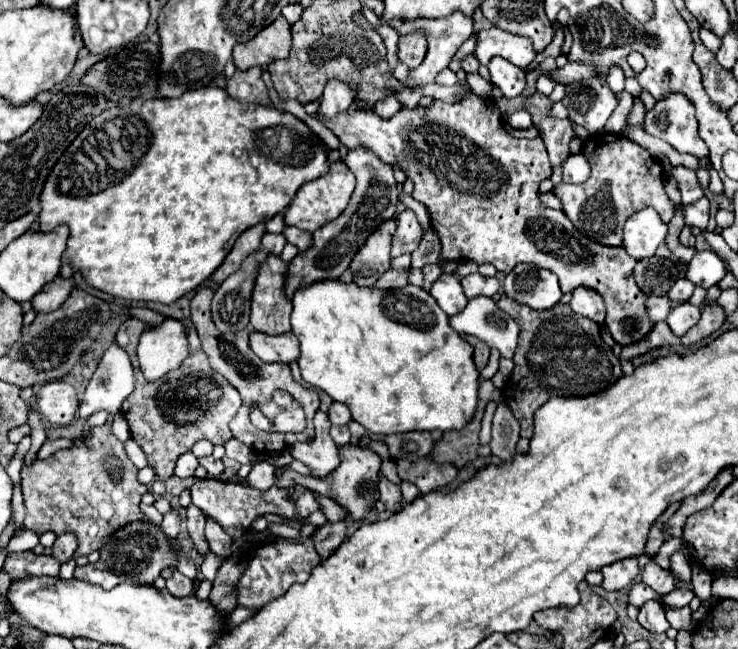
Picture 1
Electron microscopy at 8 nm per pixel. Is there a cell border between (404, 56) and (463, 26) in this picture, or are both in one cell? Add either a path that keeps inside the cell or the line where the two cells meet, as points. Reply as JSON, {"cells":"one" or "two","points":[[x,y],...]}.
{"cells":"two","points":[[401,35],[403,32],[419,33],[427,41],[427,53],[423,63],[418,68],[415,68],[415,70],[410,71]]}

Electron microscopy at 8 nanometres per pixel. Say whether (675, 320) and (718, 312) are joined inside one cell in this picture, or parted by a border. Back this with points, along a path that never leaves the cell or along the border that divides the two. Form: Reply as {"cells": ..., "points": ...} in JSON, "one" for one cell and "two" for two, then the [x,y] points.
{"cells":"two","points":[[680,337],[683,337],[691,328],[694,328],[695,324],[698,324],[698,321],[701,317],[700,307]]}

